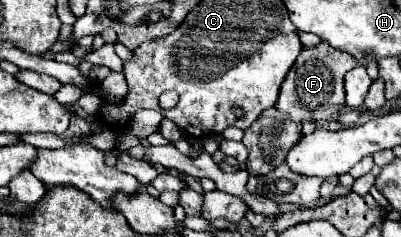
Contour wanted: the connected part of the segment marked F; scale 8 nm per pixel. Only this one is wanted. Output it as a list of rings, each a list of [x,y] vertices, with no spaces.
[[[323,41],[313,49],[303,49],[281,85],[275,109],[287,113],[295,123],[305,123],[305,121],[321,123],[337,119],[341,115],[339,111],[345,107],[343,77],[353,67],[355,63],[353,57],[349,57],[349,53],[337,51]]]

